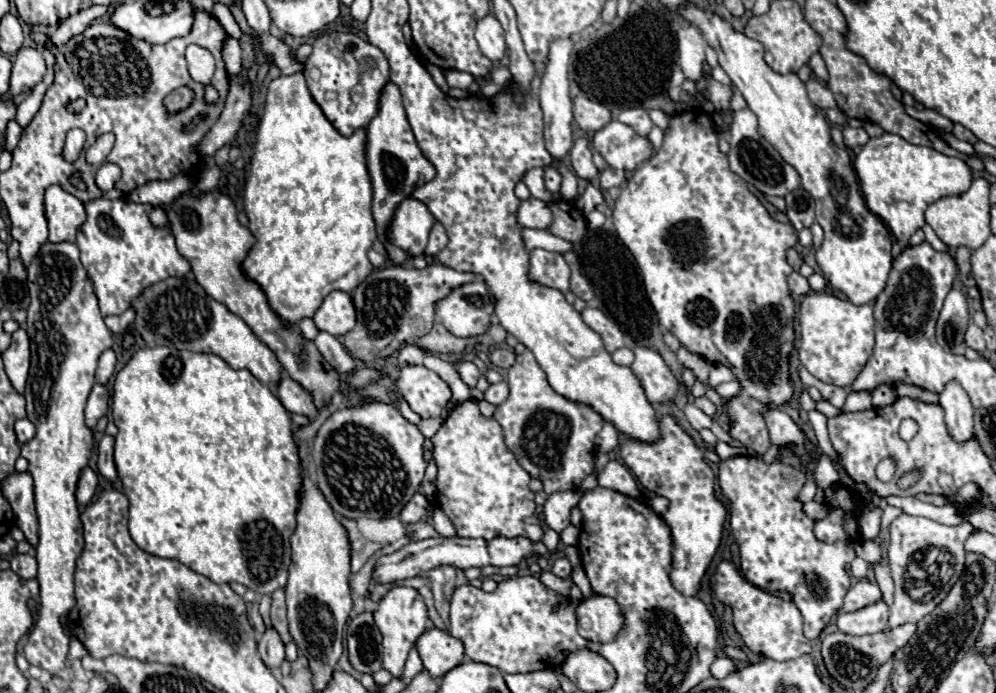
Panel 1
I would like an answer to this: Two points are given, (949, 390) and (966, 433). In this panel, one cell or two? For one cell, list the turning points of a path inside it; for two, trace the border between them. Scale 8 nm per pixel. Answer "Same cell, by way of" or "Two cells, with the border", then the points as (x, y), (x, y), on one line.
Same cell, by way of (960, 395)

